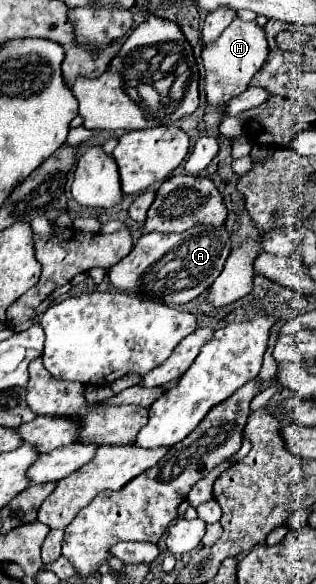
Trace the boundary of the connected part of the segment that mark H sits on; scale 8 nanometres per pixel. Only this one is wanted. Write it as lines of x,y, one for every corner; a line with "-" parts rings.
233,20
223,34
207,44
201,52
203,64
205,64
205,96
211,106
225,108
231,98
243,94
249,88
251,78
255,72
265,64
269,54
267,38
265,32
257,26
257,22
243,22
243,20

